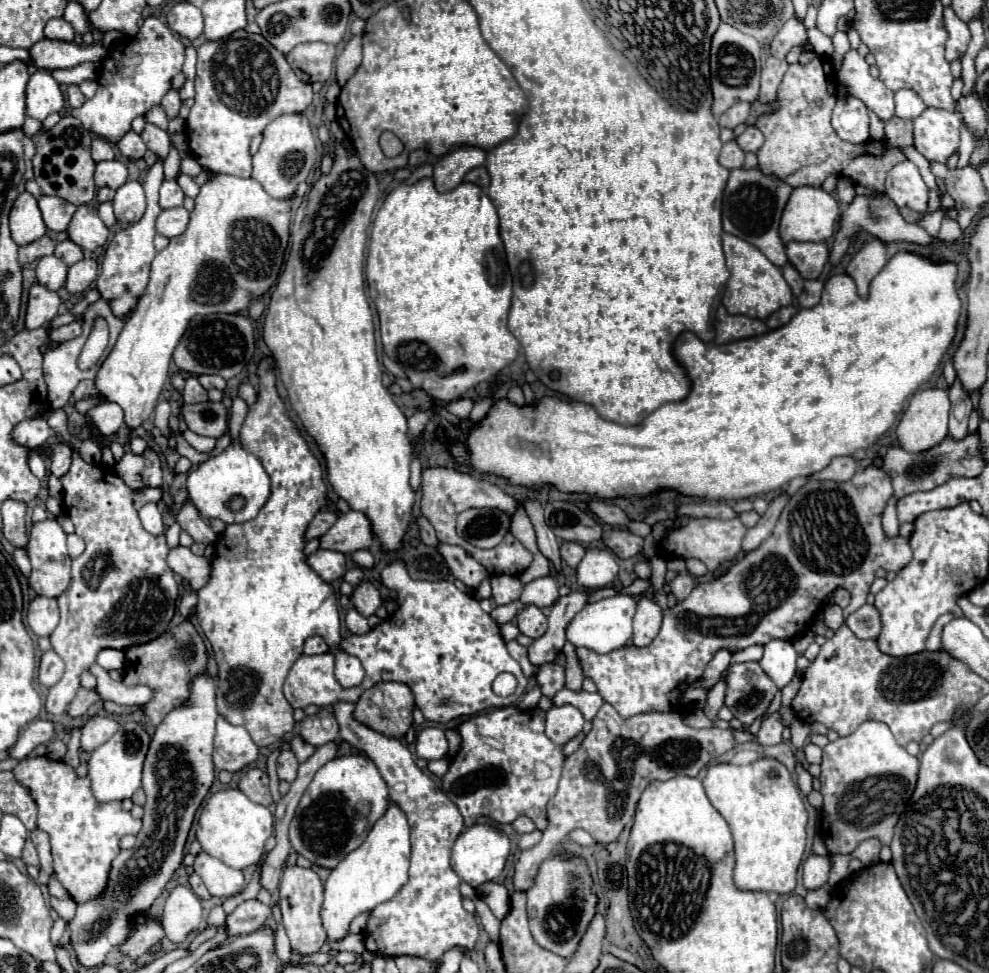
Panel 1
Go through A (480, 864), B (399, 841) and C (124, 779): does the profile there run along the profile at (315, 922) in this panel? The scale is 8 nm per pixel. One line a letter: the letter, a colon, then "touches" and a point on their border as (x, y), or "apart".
A: apart
B: touches (320, 914)
C: apart

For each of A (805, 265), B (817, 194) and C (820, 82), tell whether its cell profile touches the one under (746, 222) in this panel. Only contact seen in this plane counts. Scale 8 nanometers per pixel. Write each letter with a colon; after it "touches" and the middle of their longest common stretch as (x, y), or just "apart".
A: touches (785, 253)
B: touches (780, 218)
C: touches (776, 176)

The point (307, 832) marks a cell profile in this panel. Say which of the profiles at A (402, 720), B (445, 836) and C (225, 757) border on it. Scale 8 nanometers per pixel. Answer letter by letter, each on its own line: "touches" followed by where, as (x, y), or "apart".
A: apart
B: touches (377, 770)
C: apart

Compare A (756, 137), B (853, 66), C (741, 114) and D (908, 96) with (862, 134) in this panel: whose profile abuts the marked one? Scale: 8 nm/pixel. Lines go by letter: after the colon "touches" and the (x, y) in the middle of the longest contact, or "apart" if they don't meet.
A: apart
B: touches (860, 99)
C: apart
D: apart

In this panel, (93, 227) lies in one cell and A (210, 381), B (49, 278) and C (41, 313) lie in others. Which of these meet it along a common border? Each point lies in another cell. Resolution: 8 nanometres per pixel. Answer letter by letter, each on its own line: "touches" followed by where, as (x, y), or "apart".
A: apart
B: apart
C: apart

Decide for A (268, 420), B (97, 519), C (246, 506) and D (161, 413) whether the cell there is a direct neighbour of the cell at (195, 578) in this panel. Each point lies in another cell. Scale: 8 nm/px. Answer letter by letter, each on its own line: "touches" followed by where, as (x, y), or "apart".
A: touches (207, 579)
B: touches (167, 562)
C: apart
D: apart

